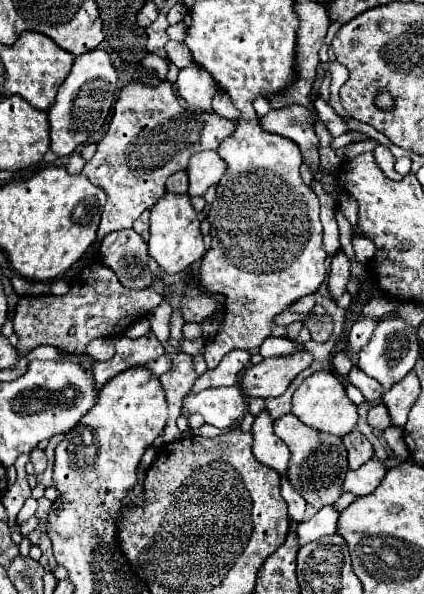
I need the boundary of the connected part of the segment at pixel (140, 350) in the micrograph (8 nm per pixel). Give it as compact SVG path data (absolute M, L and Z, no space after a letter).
M152 332L140 336L140 340L128 340L126 336L120 336L116 340L116 354L106 362L92 364L92 376L96 380L96 388L100 390L112 376L132 366L144 366L150 360L156 360L164 352L164 347L159 340L156 340L156 336L152 336Z

